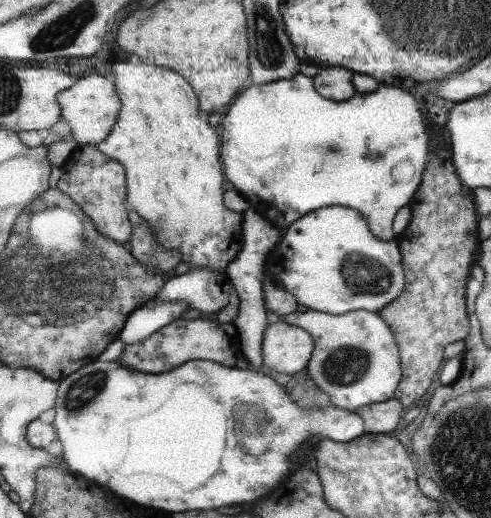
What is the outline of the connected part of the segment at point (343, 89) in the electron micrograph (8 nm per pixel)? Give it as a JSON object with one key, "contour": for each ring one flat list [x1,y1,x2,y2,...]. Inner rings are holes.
{"contour":[[340,67,320,68,320,72,313,78,313,85,323,98,330,97,330,101,349,100,356,90,350,83,352,71]]}

